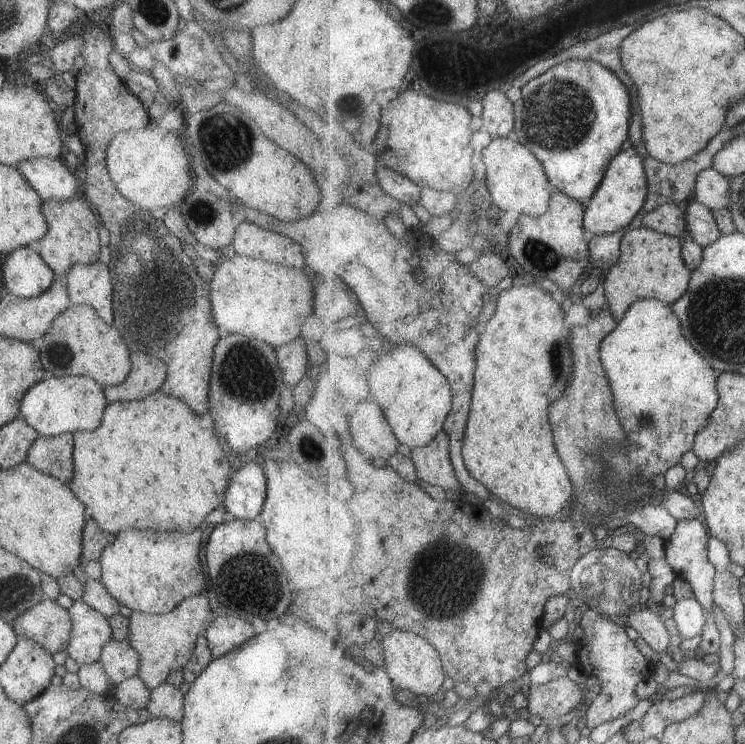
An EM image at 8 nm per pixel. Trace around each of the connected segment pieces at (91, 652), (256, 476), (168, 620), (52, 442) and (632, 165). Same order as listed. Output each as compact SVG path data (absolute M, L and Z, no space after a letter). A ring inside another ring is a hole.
M82 599L66 609L71 622L66 656L77 665L91 664L99 659L101 646L112 640L108 618L90 608Z
M246 457L231 472L222 505L233 518L256 520L266 496L266 480L256 458Z
M205 594L185 598L173 610L164 614L146 615L132 612L127 618L126 642L139 656L137 677L151 690L165 683L167 675L182 669L193 653L197 634L205 631L205 618L209 616L208 599Z
M68 433L58 436L38 435L33 440L26 457L26 463L30 466L53 476L67 486L73 476L71 460L72 434Z
M632 146L617 154L616 159L609 166L600 188L595 192L586 207L583 224L587 234L589 237L602 236L627 228L633 222L633 219L639 215L647 200L648 176L643 158Z

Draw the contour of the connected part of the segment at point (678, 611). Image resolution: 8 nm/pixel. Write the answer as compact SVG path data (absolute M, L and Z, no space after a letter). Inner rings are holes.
M695 597L678 600L672 618L678 627L681 640L691 640L695 636L701 636L705 628L706 613Z

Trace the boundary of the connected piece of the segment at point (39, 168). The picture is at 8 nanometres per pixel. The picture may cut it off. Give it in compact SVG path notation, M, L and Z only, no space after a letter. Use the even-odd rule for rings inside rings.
M61 157L23 160L15 168L44 201L69 200L80 193L76 174Z

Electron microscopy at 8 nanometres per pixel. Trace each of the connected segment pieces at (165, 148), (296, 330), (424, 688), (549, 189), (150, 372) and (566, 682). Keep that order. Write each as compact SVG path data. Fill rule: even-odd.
M146 126L143 129L118 131L105 146L105 168L113 186L125 200L141 210L149 212L167 206L177 206L193 189L191 182L191 162L188 150L183 148L178 132Z
M244 255L214 261L209 290L211 316L220 333L241 334L273 348L300 337L301 324L313 310L313 288L305 272Z
M394 629L384 636L381 642L384 650L384 668L387 670L394 687L407 689L415 695L432 697L443 686L445 676L444 662L439 652L423 636L413 631Z
M494 138L483 150L486 167L486 184L497 211L515 211L519 216L542 216L549 211L553 197L553 186L545 172L544 165L518 141L511 138Z
M130 352L129 360L131 369L121 384L102 386L107 403L143 400L165 381L167 372L161 360L141 352Z
M555 678L543 685L531 685L527 700L531 714L542 720L560 718L581 704L583 690L571 678Z

